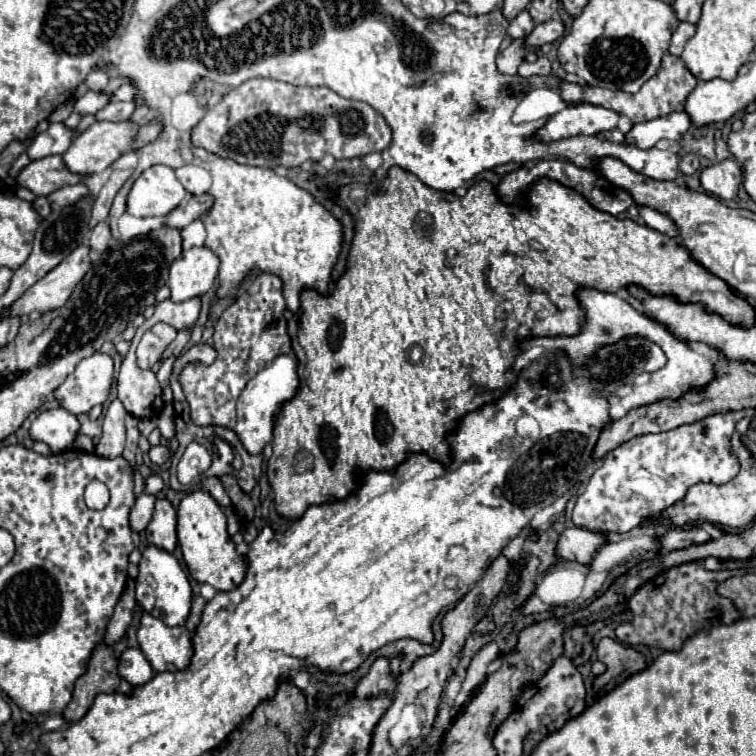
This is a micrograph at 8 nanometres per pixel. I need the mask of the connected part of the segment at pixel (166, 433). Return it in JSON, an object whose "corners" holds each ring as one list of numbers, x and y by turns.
{"corners":[[164,404,162,412,158,414,158,430,164,438,174,438,174,410,172,404]]}

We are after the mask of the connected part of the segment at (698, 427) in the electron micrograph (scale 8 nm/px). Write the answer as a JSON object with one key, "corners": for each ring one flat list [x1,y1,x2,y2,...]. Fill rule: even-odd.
{"corners":[[748,410,714,414,668,432,634,436,610,450,604,456,604,464,592,474,584,494,578,496,572,510,572,522,586,530,624,534,636,528,642,518,658,514,684,498,692,484,722,484,732,480,738,474,740,464,732,452,730,436,734,426,748,416,746,412]]}

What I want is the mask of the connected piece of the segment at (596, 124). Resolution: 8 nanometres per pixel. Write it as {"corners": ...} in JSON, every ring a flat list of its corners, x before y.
{"corners":[[576,104,560,114,554,114,544,128,538,130,538,138,544,142,578,136,578,134,596,134,602,130,614,130,618,124,618,112,594,106,594,104]]}

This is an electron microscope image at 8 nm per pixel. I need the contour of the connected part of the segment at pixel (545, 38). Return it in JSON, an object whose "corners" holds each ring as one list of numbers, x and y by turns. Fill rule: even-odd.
{"corners":[[548,20,542,24,536,24,532,34,526,36,526,46,542,46,542,44,550,44,558,38,562,38,564,34,564,22,558,20]]}

